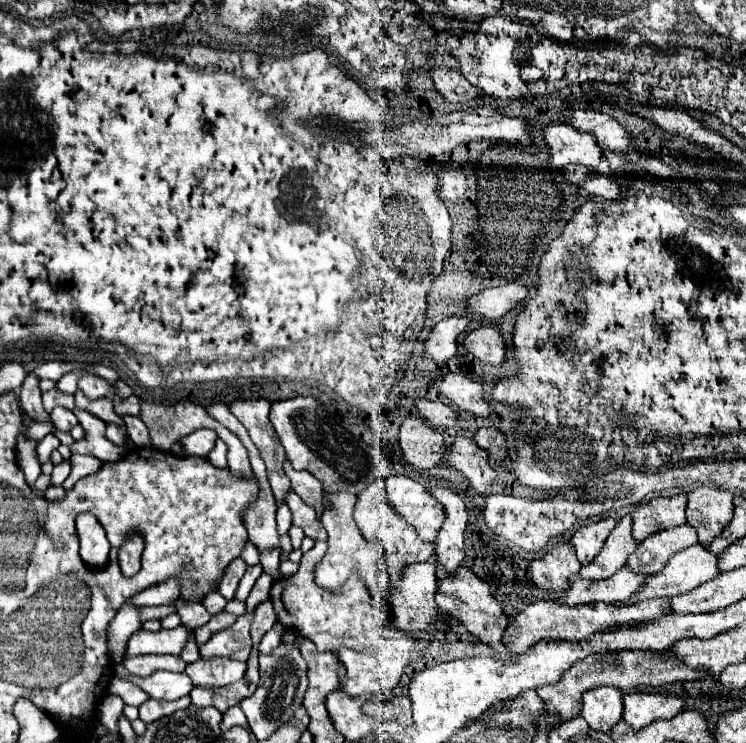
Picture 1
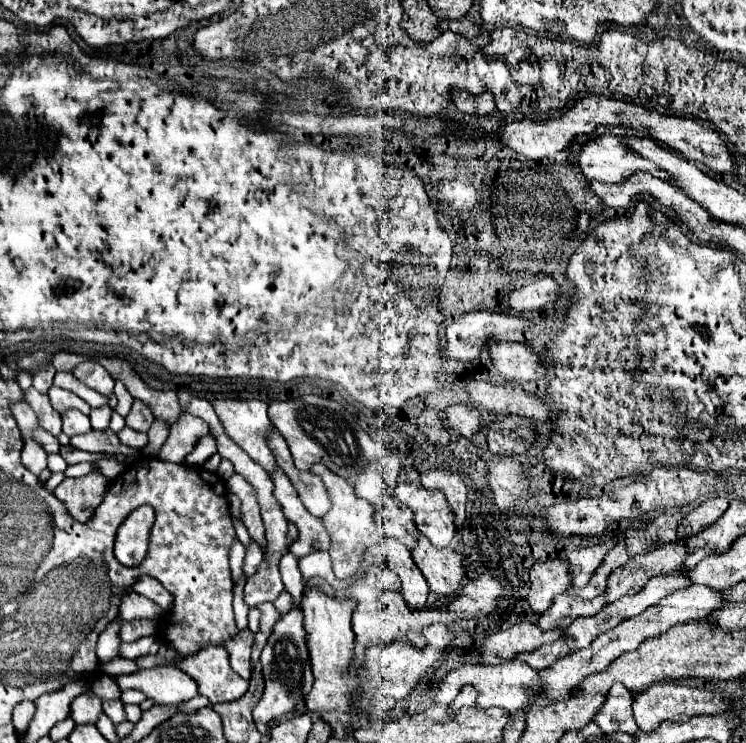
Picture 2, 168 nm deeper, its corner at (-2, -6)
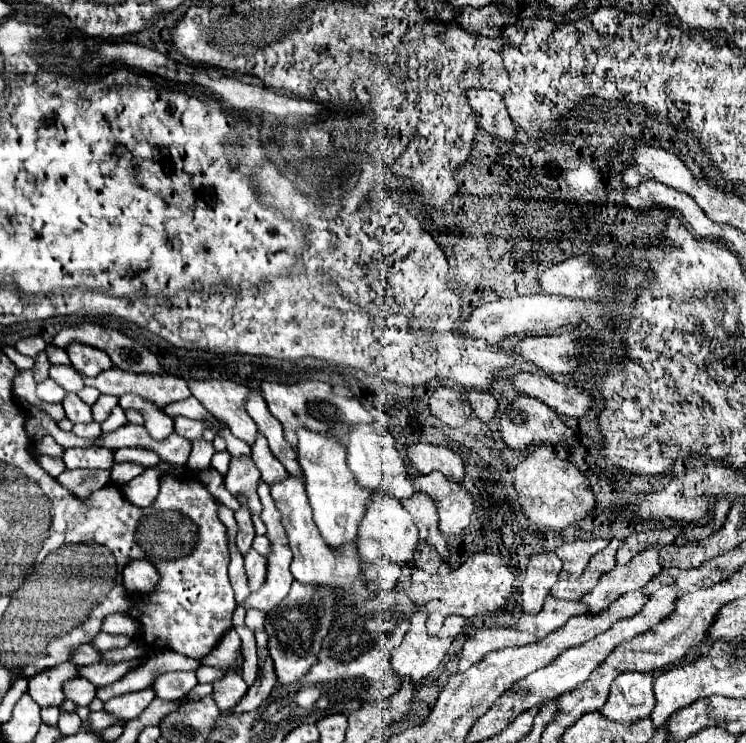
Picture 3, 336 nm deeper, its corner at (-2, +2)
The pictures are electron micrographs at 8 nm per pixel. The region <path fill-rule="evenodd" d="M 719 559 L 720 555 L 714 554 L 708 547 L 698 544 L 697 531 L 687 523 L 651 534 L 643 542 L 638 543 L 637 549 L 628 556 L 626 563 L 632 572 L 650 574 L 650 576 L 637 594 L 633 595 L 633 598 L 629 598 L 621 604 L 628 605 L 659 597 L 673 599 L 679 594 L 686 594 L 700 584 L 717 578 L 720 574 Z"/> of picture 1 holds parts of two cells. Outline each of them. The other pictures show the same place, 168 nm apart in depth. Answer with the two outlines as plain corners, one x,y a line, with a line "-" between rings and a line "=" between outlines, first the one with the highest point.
685,523
683,526
661,530
638,543
627,558
627,567
640,574
658,574
675,554
698,543
697,531
=
694,544
682,550
678,554
675,554
669,562
666,563
663,570
658,571
658,574
650,575
643,587
637,591
637,594
633,595
633,598
627,599
622,605
628,605
632,603
641,602
644,600
650,600
659,597
671,597
679,594
686,594
690,590
694,590
700,584
705,584
710,580
717,578
720,571
718,570
718,561
720,555
711,552
708,547
704,547
702,544

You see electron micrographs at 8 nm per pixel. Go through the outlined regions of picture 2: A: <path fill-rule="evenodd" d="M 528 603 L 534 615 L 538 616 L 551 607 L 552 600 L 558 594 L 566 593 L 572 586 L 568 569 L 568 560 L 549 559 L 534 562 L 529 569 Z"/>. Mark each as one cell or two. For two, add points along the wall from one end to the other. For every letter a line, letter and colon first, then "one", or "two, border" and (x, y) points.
A: one

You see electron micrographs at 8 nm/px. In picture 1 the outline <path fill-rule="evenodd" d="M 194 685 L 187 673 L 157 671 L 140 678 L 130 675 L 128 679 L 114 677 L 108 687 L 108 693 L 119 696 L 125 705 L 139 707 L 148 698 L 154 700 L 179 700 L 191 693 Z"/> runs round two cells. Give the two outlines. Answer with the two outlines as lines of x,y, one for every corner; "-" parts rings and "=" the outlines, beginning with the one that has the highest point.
157,671
147,678
130,675
128,681
145,690
150,698
164,701
179,700
179,698
189,695
194,687
189,676
184,672
=
114,677
108,687
108,693
119,696
125,705
139,707
147,701
149,694
145,693
141,687
133,685
128,679
119,679

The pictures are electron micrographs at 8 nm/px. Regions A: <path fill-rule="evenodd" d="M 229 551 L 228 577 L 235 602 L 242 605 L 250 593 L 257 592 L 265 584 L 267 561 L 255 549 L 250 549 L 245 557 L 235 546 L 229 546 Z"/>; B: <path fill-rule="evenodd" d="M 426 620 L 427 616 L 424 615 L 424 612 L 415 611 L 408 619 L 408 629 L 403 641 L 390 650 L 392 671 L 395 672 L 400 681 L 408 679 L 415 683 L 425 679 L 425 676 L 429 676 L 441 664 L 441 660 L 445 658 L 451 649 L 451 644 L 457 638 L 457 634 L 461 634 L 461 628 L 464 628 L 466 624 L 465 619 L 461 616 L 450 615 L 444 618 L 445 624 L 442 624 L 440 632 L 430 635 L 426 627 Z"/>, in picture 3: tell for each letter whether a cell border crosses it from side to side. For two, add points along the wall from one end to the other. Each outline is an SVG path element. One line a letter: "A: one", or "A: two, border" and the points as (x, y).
A: two, border (244, 557), (243, 566), (250, 592)
B: one

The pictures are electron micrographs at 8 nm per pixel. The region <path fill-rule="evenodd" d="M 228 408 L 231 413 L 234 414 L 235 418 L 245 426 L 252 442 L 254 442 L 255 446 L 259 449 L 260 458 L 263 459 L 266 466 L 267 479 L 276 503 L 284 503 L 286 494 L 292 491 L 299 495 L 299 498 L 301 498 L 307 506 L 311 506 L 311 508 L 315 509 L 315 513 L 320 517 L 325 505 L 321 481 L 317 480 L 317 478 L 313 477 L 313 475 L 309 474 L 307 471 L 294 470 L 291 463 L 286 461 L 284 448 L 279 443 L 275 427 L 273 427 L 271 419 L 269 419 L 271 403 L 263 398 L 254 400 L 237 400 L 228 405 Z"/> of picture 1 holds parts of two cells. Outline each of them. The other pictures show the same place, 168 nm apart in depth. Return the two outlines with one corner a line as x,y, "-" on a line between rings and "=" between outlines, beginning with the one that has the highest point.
266,399
237,400
228,405
235,418
245,426
252,442
259,449
266,466
267,479
276,503
284,503
291,491
291,481
283,470
286,462
284,448
279,443
269,413
271,403
=
289,461
284,462
283,470
291,481
291,491
299,495
307,506
315,509
315,513
320,517
325,505
321,481
307,471
294,470

